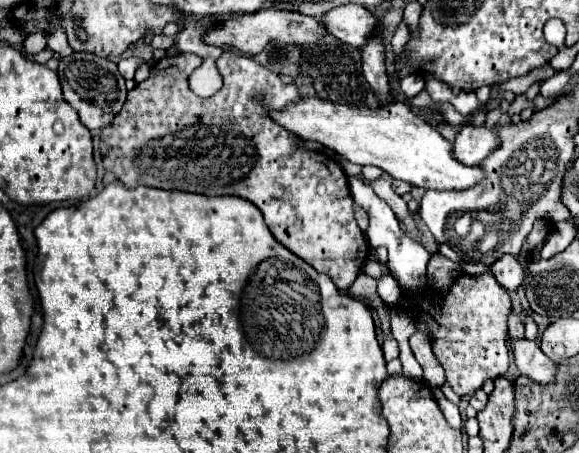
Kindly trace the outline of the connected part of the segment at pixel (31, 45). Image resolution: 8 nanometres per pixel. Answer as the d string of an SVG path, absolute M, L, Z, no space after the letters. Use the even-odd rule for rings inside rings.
M37 32L37 34L29 34L23 42L23 54L25 56L33 56L35 52L41 52L45 50L47 46L47 36L43 36L43 32Z

